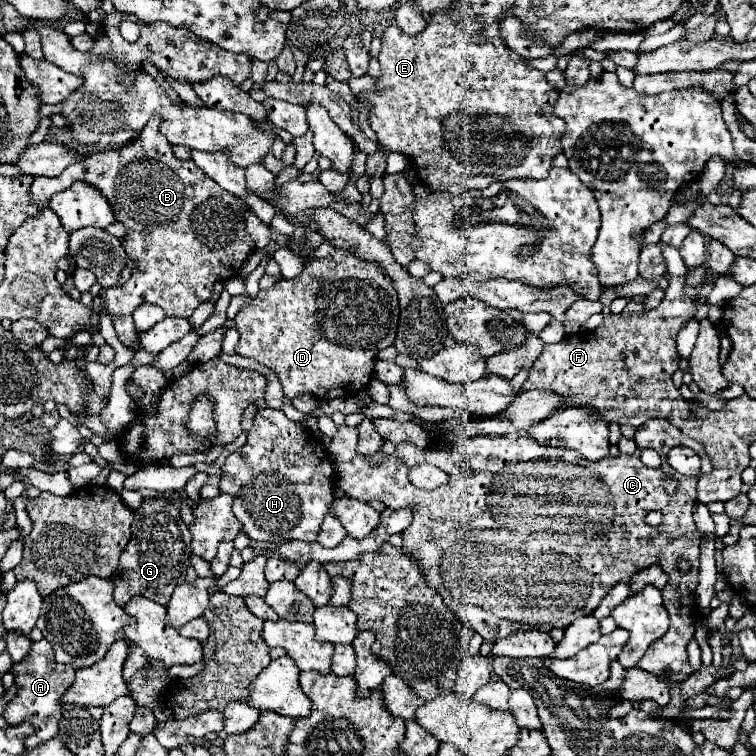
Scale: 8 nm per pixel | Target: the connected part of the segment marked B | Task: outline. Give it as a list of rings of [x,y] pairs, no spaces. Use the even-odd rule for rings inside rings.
[[[154,114],[154,118],[138,136],[138,140],[122,148],[94,152],[70,164],[60,176],[36,176],[30,186],[30,204],[42,208],[42,202],[48,202],[54,194],[70,188],[74,180],[86,182],[98,188],[98,192],[102,192],[116,220],[124,224],[126,236],[122,238],[122,248],[126,252],[126,258],[134,262],[134,270],[128,284],[124,284],[122,288],[106,290],[106,310],[110,316],[132,314],[134,300],[144,300],[150,304],[158,304],[166,312],[166,316],[190,318],[198,304],[210,300],[214,284],[218,280],[228,280],[230,276],[234,276],[242,268],[248,254],[254,250],[254,240],[246,232],[244,222],[248,210],[246,202],[242,206],[242,200],[238,196],[222,190],[214,180],[210,180],[210,176],[206,176],[194,164],[194,160],[176,158],[172,152],[172,144],[160,134],[160,122],[162,116]]]

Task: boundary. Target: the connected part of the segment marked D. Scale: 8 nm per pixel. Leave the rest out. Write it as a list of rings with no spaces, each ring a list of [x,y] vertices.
[[[324,240],[316,250],[314,250],[314,256],[312,256],[312,262],[304,266],[304,270],[300,272],[300,276],[292,278],[292,280],[278,280],[272,288],[266,288],[266,290],[260,290],[256,296],[250,298],[250,304],[244,306],[234,322],[236,322],[236,330],[240,334],[240,342],[238,342],[238,348],[236,348],[236,354],[240,356],[246,356],[246,358],[254,358],[256,362],[268,366],[268,368],[274,368],[282,388],[284,388],[284,394],[288,398],[294,398],[298,394],[314,394],[318,398],[324,398],[324,400],[332,400],[332,398],[350,398],[362,390],[368,388],[368,380],[374,378],[374,358],[380,350],[388,348],[394,344],[394,338],[396,338],[396,328],[398,328],[398,314],[400,314],[400,308],[398,308],[398,294],[394,292],[394,288],[390,286],[390,278],[382,272],[382,268],[378,268],[378,264],[374,262],[366,262],[366,260],[358,260],[354,256],[354,252],[346,250],[346,248],[334,248],[328,240]]]

